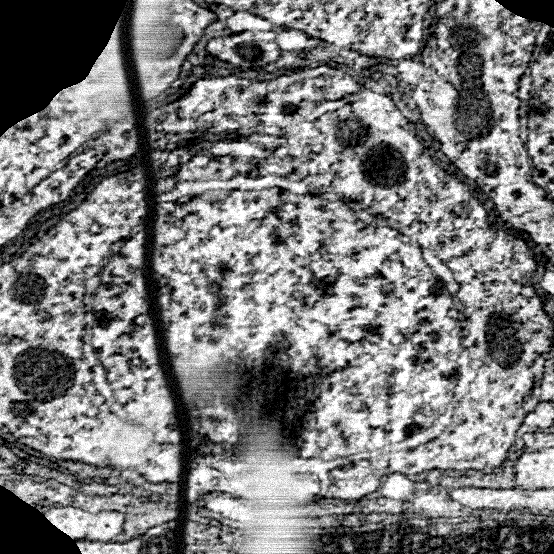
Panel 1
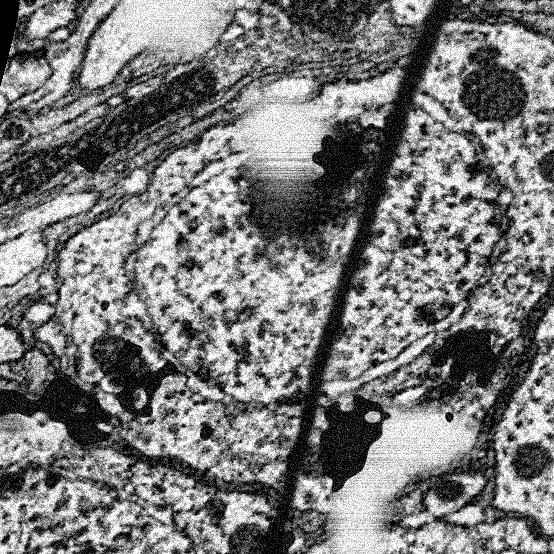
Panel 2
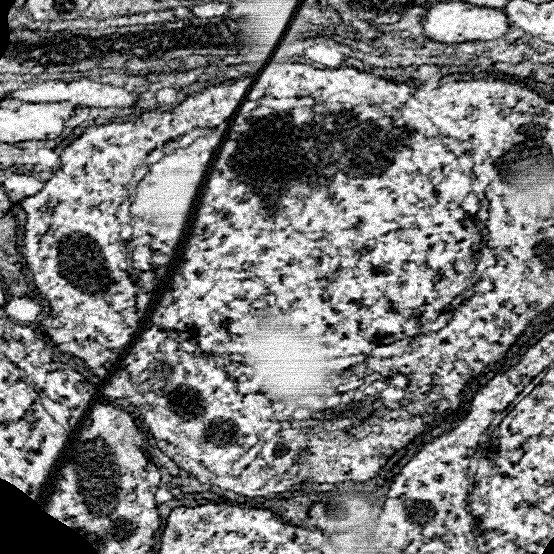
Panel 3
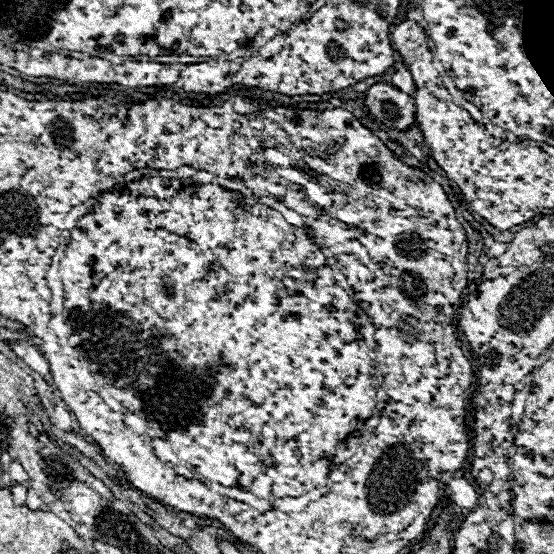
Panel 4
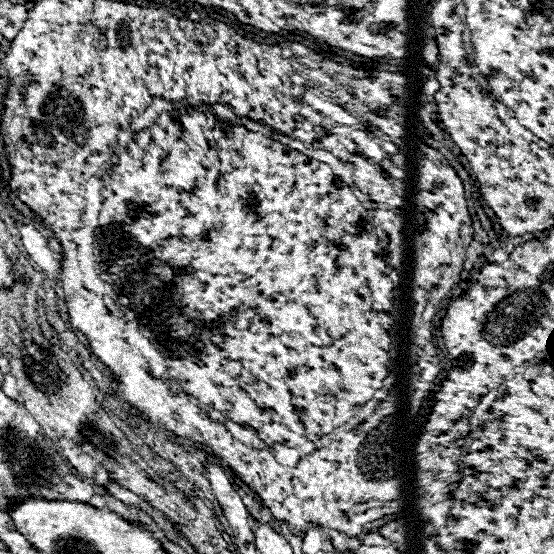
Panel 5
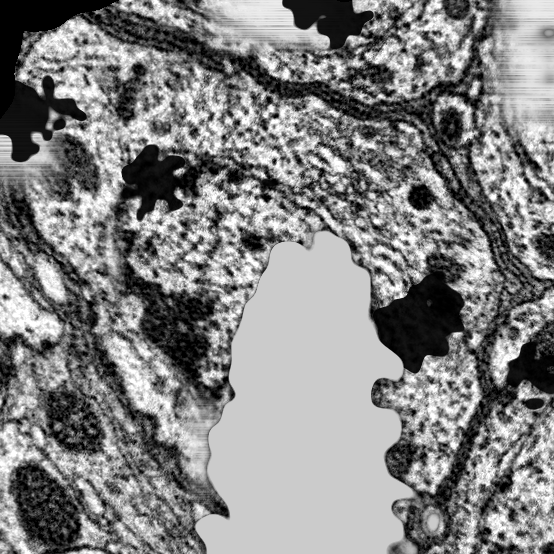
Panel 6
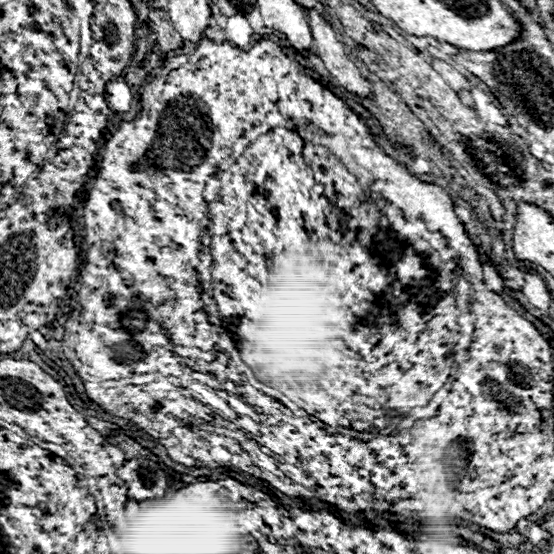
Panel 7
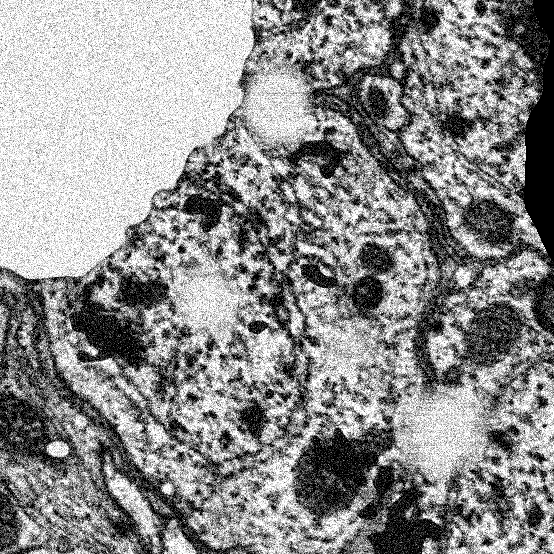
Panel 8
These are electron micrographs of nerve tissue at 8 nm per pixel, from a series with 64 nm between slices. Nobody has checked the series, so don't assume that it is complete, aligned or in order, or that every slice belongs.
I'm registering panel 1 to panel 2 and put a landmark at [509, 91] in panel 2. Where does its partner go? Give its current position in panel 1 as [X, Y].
[32, 369]

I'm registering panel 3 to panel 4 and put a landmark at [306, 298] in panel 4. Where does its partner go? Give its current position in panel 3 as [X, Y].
[249, 313]

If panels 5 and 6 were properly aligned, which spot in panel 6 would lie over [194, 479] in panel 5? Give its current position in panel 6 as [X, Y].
[187, 528]

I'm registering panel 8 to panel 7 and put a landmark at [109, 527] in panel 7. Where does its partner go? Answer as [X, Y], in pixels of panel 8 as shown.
[427, 68]

